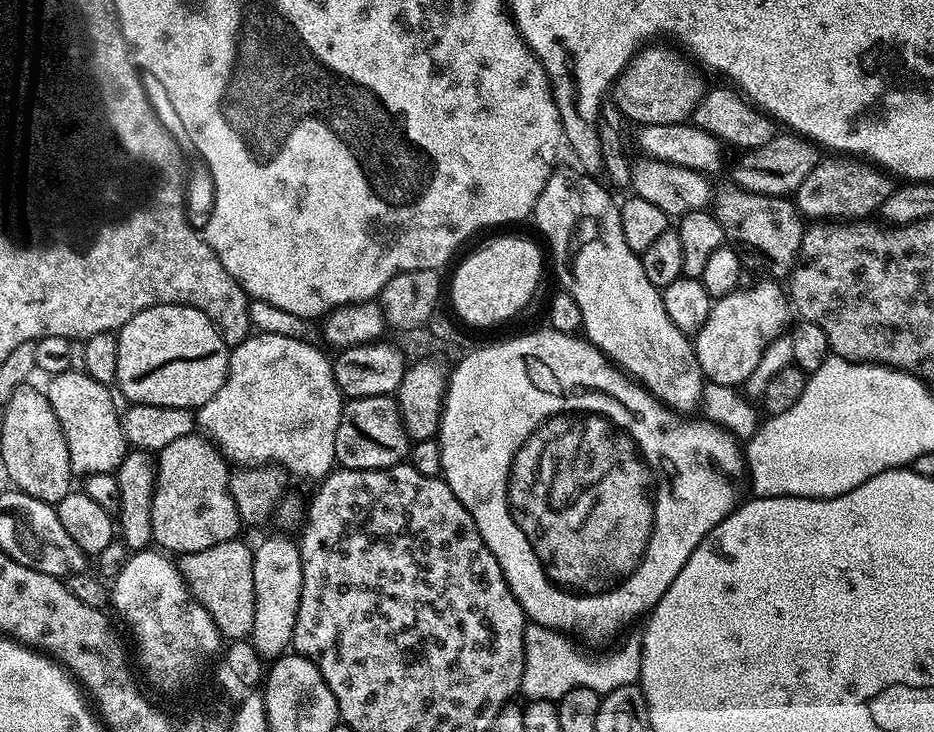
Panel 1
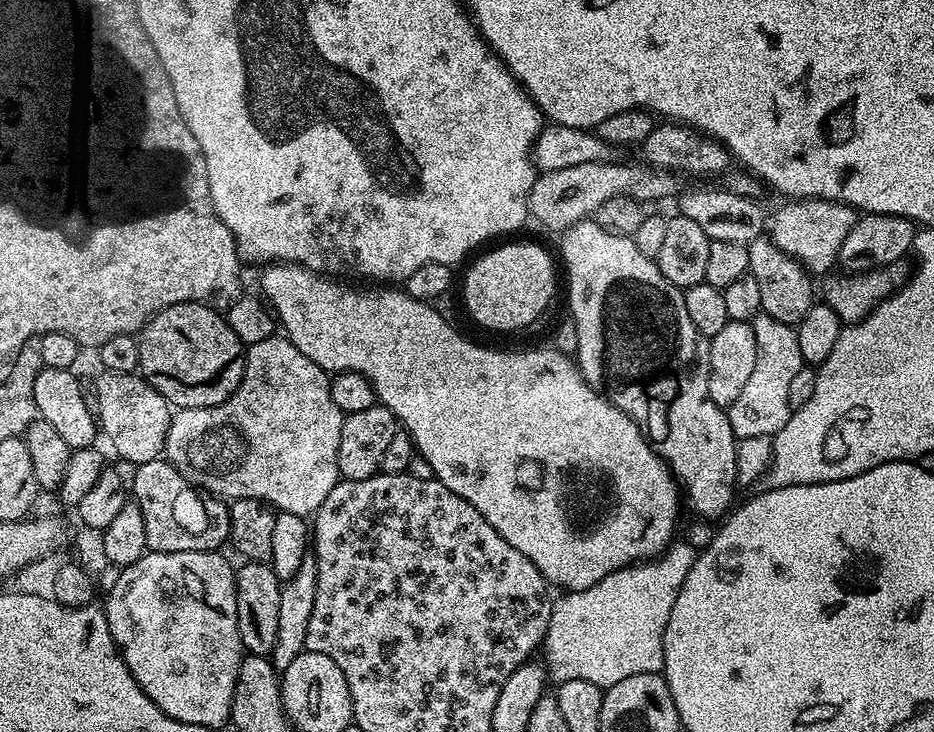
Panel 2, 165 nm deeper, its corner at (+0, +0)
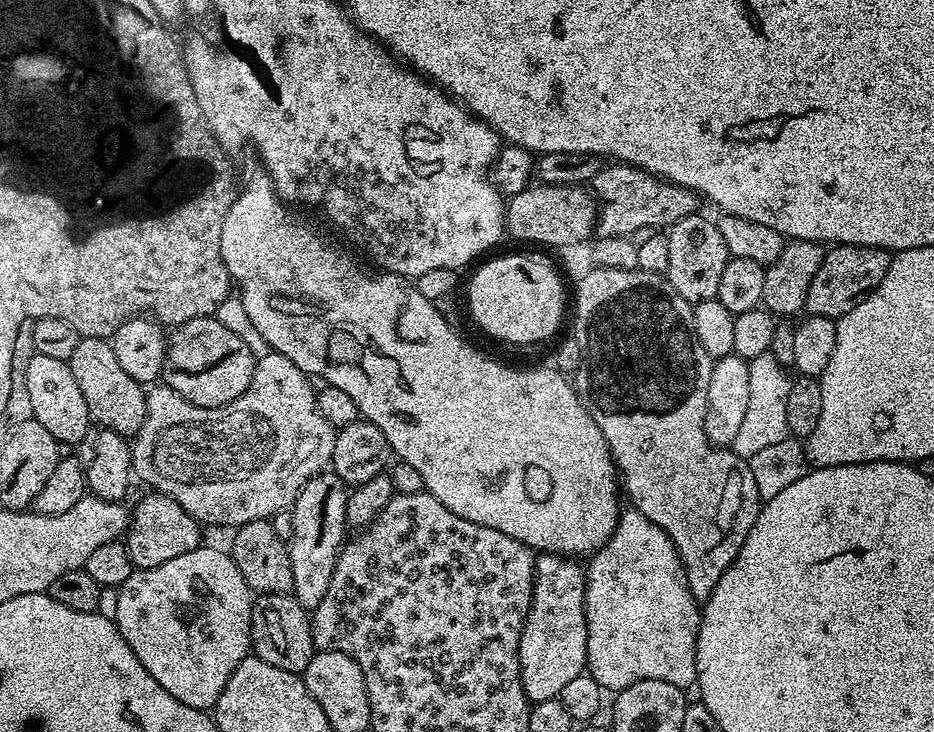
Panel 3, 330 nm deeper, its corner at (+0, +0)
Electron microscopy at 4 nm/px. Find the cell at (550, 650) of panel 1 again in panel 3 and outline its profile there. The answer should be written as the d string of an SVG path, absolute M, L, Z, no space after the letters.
M628 506L620 513L620 521L616 524L614 534L599 550L587 561L586 579L584 581L584 613L586 614L586 626L588 627L588 662L587 675L593 676L600 683L605 693L615 694L621 692L626 686L634 682L652 680L670 682L676 688L691 689L697 683L696 671L696 640L700 628L702 610L699 601L690 593L689 580L686 578L685 568L682 566L681 556L665 531L655 526L645 515L635 508Z

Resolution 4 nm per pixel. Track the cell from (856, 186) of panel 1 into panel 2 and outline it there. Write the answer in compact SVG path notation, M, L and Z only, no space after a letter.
M788 200L776 213L771 213L766 224L766 232L772 244L778 246L790 258L794 258L809 274L833 271L837 263L842 242L846 242L846 234L856 224L857 209L849 204L839 204L836 200Z

